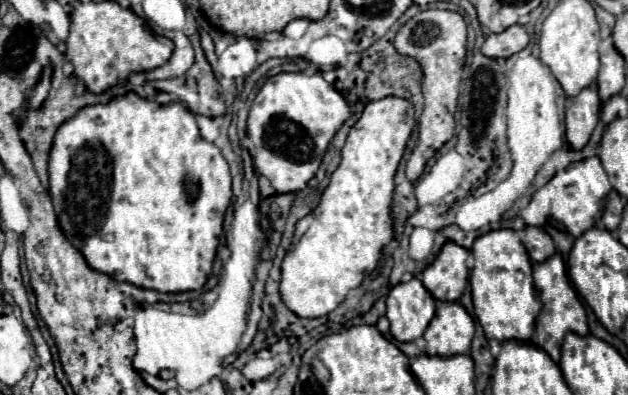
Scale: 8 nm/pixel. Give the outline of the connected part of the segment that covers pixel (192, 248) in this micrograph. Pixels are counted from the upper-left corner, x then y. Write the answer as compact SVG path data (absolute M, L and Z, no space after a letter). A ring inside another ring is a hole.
M129 92L125 96L115 96L107 104L93 104L81 108L69 122L63 122L57 128L57 134L53 138L53 146L49 152L49 194L53 200L53 208L59 218L59 226L65 234L65 238L85 256L87 264L103 274L109 274L121 282L135 284L139 288L149 288L157 292L185 292L185 290L199 290L207 276L211 274L211 264L215 258L215 250L219 244L219 236L223 232L223 216L225 210L229 208L232 193L232 177L227 160L223 158L221 150L207 142L199 134L199 126L195 122L195 116L181 104L157 104L147 98L141 98L135 92ZM187 182L197 182L201 186L199 198L193 202L185 200L185 184Z

